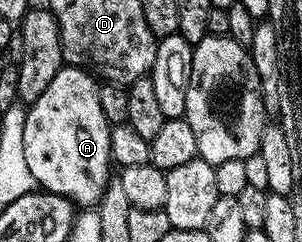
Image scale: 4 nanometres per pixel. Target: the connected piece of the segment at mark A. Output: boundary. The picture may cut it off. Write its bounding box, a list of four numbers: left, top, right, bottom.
[22,65,111,208]

